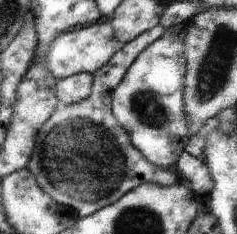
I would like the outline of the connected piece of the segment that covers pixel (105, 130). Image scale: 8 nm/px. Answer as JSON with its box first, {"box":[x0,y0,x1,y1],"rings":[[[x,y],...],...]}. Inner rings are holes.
{"box":[28,24,179,218],"rings":[[[158,24],[124,44],[104,67],[93,72],[93,92],[89,98],[75,105],[58,105],[37,134],[38,148],[34,150],[28,168],[53,200],[69,209],[77,218],[92,215],[116,203],[142,183],[167,187],[179,180],[176,170],[158,168],[146,160],[132,144],[132,137],[118,124],[111,107],[114,89],[122,82],[128,68],[144,48],[165,32],[166,28]]]}

